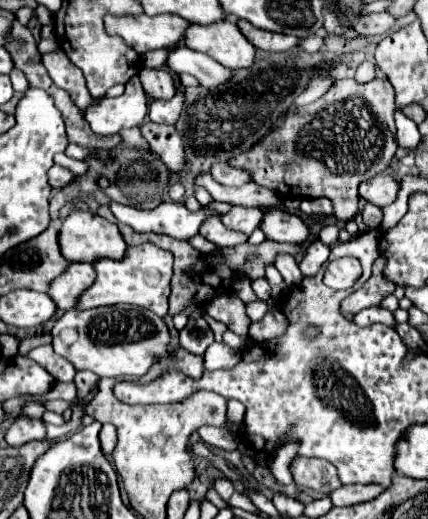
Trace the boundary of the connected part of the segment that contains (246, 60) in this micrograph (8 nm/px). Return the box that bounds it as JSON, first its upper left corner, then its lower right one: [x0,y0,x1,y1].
[183,18,255,68]

